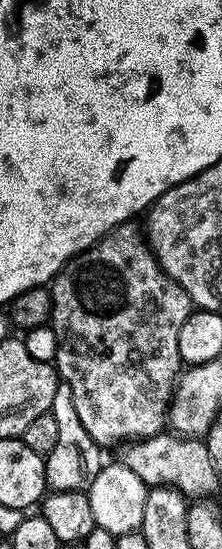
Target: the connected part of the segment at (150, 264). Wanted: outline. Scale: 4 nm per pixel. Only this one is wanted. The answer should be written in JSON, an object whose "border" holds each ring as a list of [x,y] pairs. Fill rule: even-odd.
{"border":[[[136,224],[116,227],[89,250],[74,255],[50,283],[50,325],[58,340],[54,365],[63,385],[70,388],[82,428],[100,444],[119,434],[151,436],[165,429],[182,370],[178,332],[182,332],[182,324],[186,324],[194,309],[187,291],[160,266],[141,227],[139,230],[132,225]]]}

